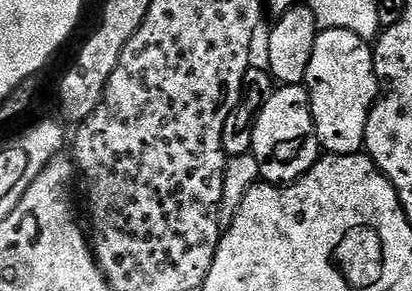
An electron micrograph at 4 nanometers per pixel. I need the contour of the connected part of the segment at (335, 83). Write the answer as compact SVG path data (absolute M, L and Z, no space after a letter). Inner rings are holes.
M346 28L318 31L303 84L309 89L309 109L313 112L320 147L339 156L360 153L365 143L367 118L379 95L374 49Z

